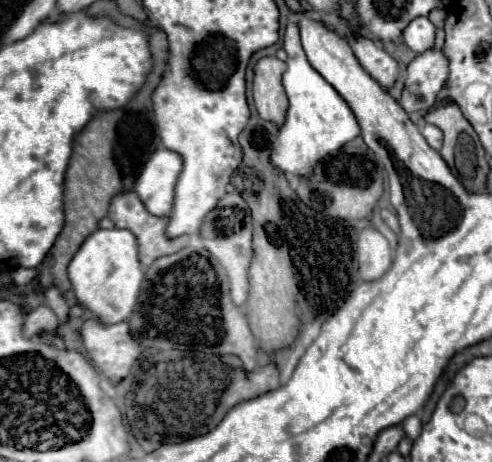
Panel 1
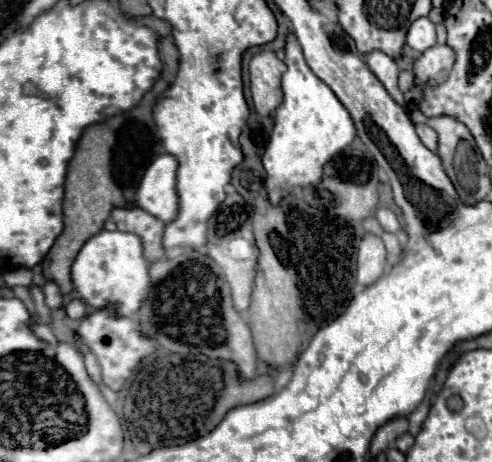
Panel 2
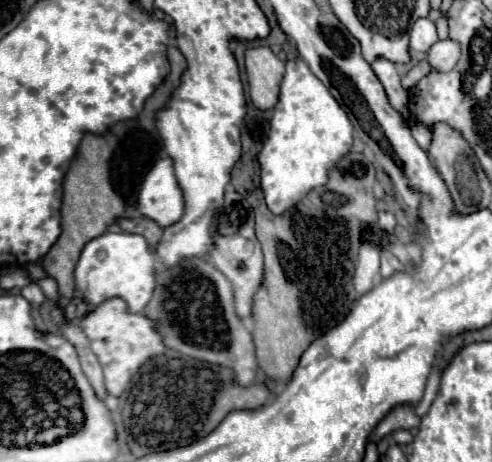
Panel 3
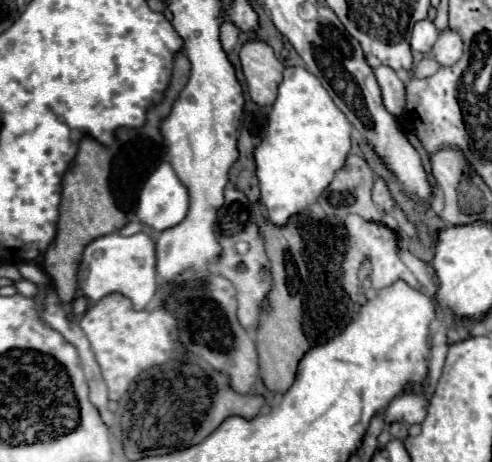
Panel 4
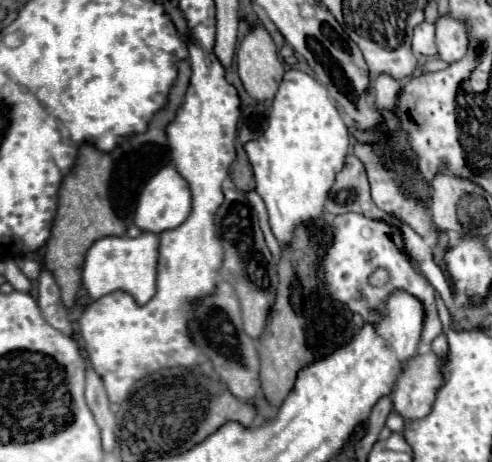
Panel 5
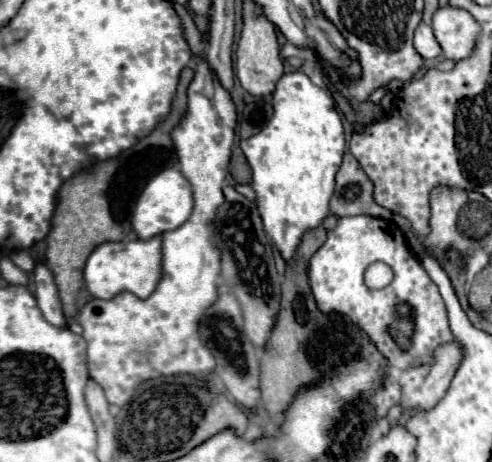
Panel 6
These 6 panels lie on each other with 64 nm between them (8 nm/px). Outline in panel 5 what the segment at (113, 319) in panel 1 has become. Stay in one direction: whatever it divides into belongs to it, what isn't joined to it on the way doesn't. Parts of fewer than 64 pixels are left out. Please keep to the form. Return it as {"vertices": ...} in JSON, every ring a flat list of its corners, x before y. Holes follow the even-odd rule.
{"vertices":[[140,234,138,238,118,238,108,236,92,244,86,254,84,270,82,270,82,286,88,294,98,300,116,290,124,290,134,296,138,304,146,304,156,294,156,266,158,266,158,236,156,234]]}

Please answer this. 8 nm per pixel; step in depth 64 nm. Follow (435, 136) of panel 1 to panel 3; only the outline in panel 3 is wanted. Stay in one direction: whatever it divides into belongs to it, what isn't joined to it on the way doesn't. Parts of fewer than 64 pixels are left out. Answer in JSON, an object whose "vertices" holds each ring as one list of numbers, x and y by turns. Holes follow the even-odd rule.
{"vertices":[[416,124,416,126,412,126,412,136,416,138,416,142,420,144,422,150,428,150,428,148,430,148,432,132,430,132,428,126,424,126,424,124]]}

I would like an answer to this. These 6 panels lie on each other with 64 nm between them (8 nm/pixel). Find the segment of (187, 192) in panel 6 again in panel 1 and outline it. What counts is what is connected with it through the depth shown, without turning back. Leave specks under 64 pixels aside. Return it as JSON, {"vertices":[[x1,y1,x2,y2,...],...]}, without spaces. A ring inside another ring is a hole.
{"vertices":[[156,150,144,164,134,184,134,192,154,216,168,218,174,204,174,186,180,174,180,156,168,150]]}

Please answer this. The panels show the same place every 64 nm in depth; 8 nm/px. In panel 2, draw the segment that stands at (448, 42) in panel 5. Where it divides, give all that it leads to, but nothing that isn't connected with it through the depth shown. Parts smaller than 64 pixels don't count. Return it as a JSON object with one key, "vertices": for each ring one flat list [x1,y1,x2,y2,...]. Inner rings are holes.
{"vertices":[[436,44,428,48,420,60,414,64,414,74,416,74,416,86,406,92,406,100,412,102,420,98,420,90,428,82,442,82,448,72,452,70,456,62,456,52,448,44]]}

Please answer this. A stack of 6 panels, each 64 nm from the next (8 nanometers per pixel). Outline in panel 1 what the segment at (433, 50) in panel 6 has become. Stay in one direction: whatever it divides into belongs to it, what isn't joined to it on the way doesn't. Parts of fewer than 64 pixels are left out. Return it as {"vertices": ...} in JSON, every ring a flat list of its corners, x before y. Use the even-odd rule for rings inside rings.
{"vertices":[[420,16,408,24,402,38,414,52,426,52,434,46,434,30,434,24,428,18]]}

